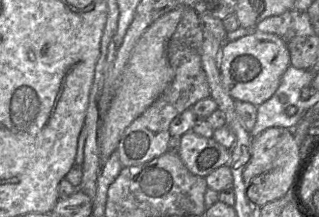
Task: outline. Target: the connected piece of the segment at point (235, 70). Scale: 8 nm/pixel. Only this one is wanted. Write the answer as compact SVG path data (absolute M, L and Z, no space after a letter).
M255 31L251 35L226 42L222 47L221 80L234 100L261 105L274 95L289 66L290 52L286 43L272 33Z

